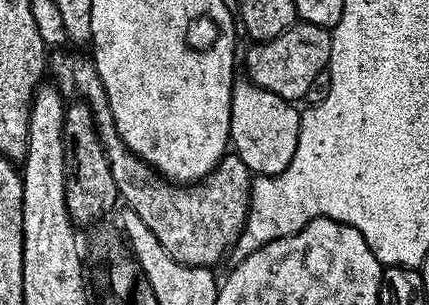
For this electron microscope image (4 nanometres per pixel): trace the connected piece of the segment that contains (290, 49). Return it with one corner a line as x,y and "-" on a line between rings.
300,22
279,34
277,38
251,47
253,50
248,54
247,77
266,92
274,92
274,96
289,100
307,99
314,76
328,68
331,47
332,35
325,27

